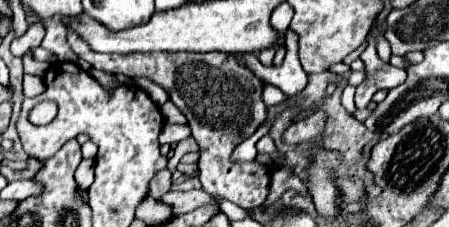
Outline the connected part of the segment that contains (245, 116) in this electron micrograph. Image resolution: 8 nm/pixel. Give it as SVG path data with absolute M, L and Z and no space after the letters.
M68 35L72 51L88 61L94 69L128 75L148 77L168 93L170 101L186 115L192 137L200 147L200 183L210 195L220 195L244 209L260 207L270 193L270 171L258 161L234 161L232 151L248 139L264 121L266 105L262 101L264 83L240 61L226 53L154 53L154 55L94 55L82 39Z

